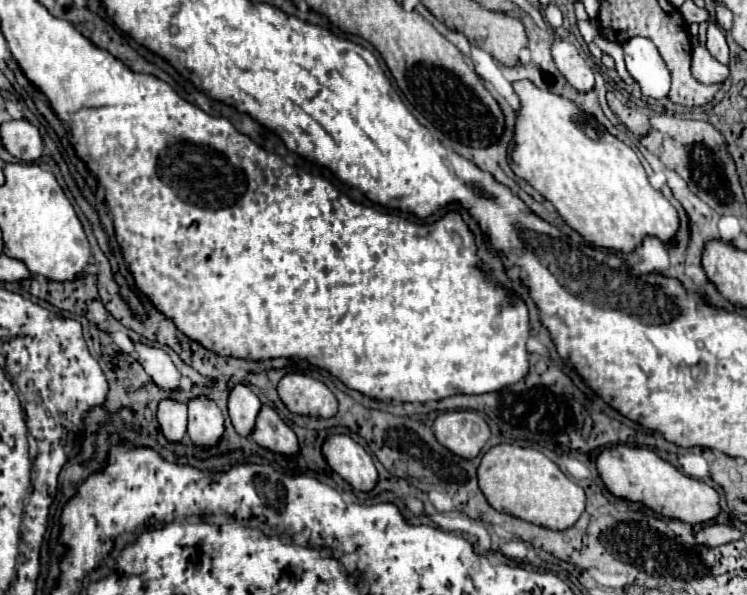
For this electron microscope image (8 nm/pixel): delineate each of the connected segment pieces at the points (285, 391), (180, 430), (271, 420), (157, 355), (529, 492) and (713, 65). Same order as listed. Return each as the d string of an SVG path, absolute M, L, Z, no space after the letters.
M286 374L278 382L278 396L294 414L330 418L338 410L336 396L316 378L304 374Z
M164 398L158 404L158 422L164 436L172 442L180 442L186 436L186 402Z
M262 404L250 438L256 440L260 446L284 456L294 456L298 452L296 434L268 404Z
M134 342L134 348L138 352L138 362L142 364L142 368L148 372L148 376L160 388L178 390L180 372L176 370L176 366L172 364L170 356L164 350L154 348L150 344L144 344L144 342Z
M498 444L490 448L478 466L478 484L488 504L498 512L550 528L570 528L586 508L584 488L574 484L550 458L534 448Z
M694 48L692 50L692 74L702 84L714 84L714 82L724 82L730 70L726 64L718 62L706 48Z

